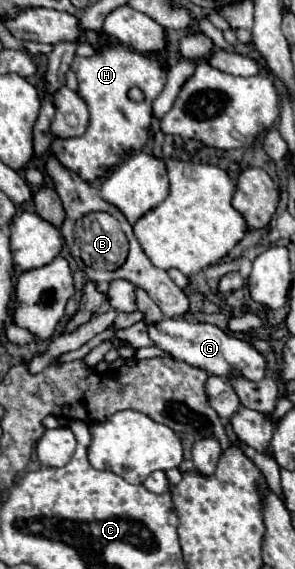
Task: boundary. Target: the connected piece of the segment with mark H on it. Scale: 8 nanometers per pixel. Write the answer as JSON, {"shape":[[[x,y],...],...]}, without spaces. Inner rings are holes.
{"shape":[[[114,43],[106,45],[106,49],[98,49],[94,57],[76,55],[70,69],[78,77],[78,95],[88,105],[90,125],[82,137],[54,139],[52,151],[60,165],[78,173],[84,181],[92,183],[102,177],[102,173],[108,173],[112,167],[116,167],[116,163],[122,159],[120,155],[144,147],[152,119],[152,101],[160,95],[164,87],[166,71],[162,69],[158,59],[134,53]],[[132,87],[138,87],[144,93],[142,101],[132,101],[128,97],[128,91]]]}

